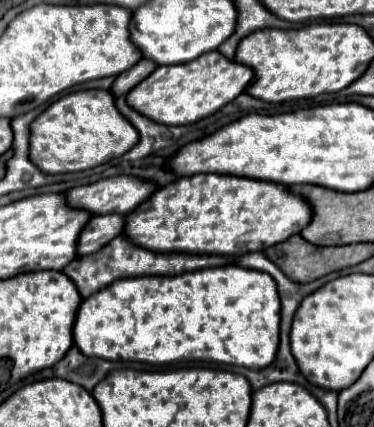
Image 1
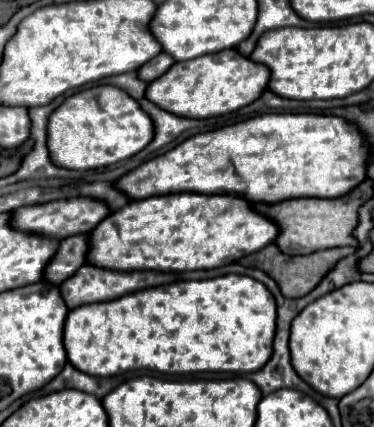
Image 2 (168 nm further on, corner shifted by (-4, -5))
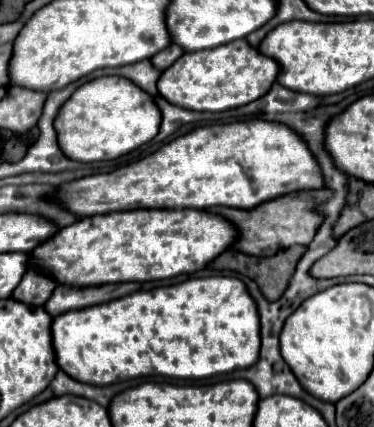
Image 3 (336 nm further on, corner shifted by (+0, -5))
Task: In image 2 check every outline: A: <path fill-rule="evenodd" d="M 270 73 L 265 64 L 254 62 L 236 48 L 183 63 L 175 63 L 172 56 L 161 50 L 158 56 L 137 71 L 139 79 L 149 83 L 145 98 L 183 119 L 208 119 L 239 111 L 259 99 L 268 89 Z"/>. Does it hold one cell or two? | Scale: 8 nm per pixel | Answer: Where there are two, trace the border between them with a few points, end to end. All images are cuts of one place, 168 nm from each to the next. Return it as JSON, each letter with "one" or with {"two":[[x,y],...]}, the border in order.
{"A":{"two":[[174,62],[164,73],[149,83]]}}

